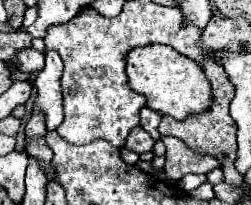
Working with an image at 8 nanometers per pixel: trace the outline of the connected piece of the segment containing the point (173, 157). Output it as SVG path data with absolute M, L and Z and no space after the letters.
M161 138L167 146L167 160L165 160L165 172L171 180L181 180L189 172L209 172L213 168L219 168L219 162L213 156L203 156L187 148L179 138Z

